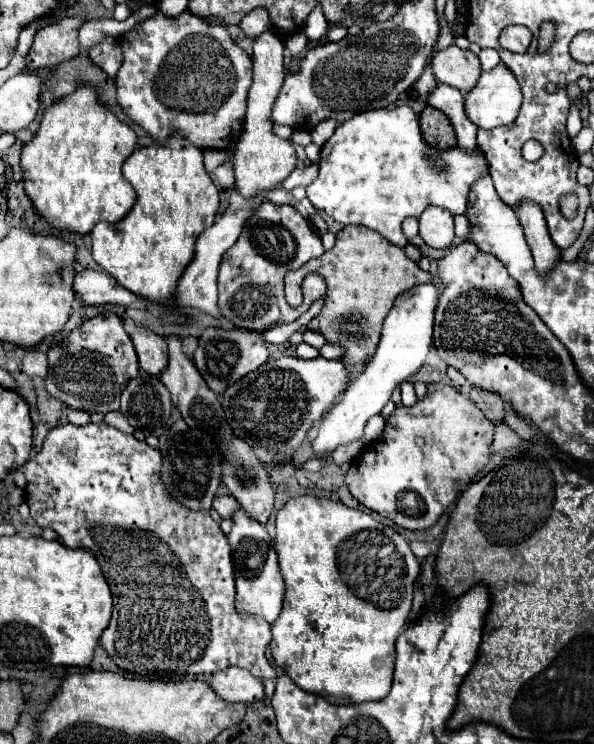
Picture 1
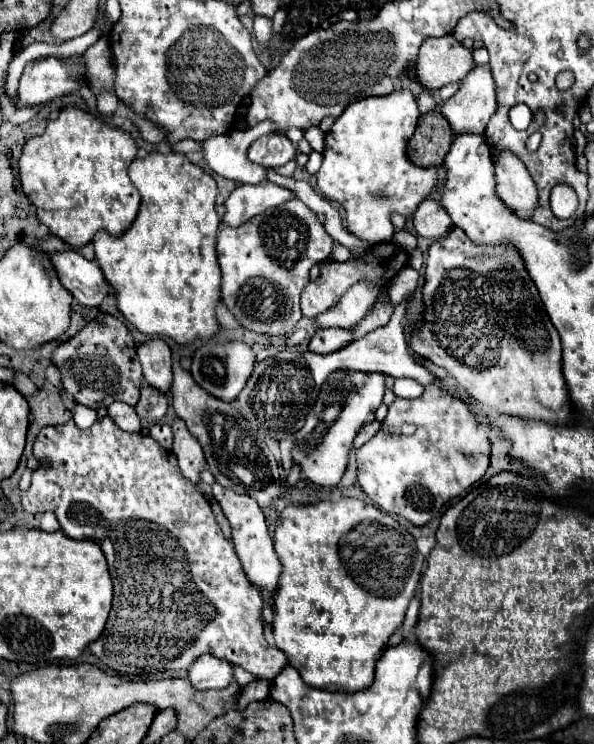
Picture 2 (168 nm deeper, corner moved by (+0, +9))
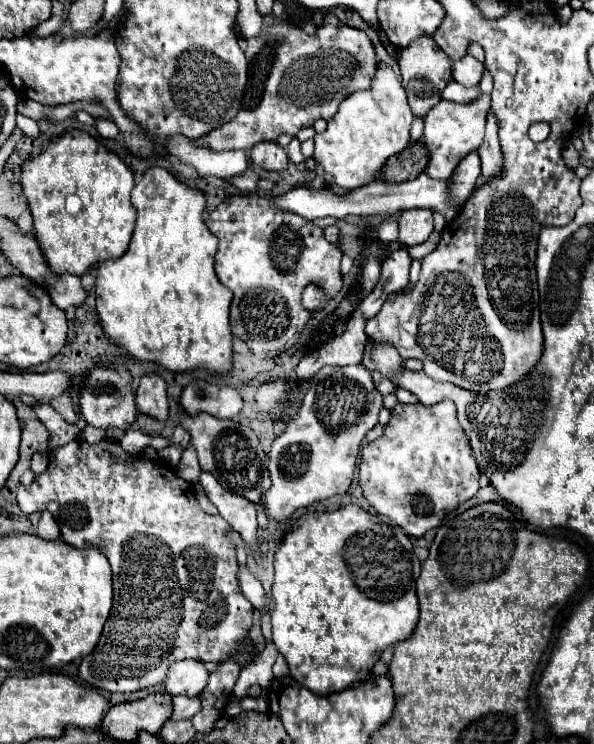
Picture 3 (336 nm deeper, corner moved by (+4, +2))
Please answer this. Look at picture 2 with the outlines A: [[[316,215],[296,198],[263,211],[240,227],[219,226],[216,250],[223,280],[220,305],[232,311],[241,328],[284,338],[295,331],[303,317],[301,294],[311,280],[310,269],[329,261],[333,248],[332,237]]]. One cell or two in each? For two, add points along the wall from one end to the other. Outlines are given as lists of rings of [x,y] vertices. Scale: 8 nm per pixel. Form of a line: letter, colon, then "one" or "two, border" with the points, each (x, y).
A: one

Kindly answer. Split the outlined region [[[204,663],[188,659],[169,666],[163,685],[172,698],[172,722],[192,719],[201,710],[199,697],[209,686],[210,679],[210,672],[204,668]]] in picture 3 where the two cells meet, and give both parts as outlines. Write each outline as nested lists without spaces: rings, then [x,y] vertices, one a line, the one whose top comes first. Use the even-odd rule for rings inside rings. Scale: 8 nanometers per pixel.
[[[188,659],[169,666],[164,680],[165,692],[188,698],[200,697],[209,686],[210,672],[204,668],[205,662]]]
[[[171,695],[173,711],[171,715],[172,722],[192,719],[194,714],[201,710],[199,697],[188,698],[181,695]]]

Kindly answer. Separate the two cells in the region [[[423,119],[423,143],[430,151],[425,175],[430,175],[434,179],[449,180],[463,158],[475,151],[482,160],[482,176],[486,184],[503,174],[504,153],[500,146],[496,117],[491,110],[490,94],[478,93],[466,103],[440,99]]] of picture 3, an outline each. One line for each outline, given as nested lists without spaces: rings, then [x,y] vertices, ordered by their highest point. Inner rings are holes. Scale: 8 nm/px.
[[[478,93],[466,103],[440,99],[423,117],[423,143],[430,151],[428,167],[424,174],[434,179],[449,180],[463,158],[477,151],[484,141],[486,119],[490,109],[491,95],[487,93]]]
[[[490,109],[486,119],[484,141],[477,148],[479,158],[482,160],[482,176],[486,184],[495,181],[504,170],[504,153],[500,146],[498,130],[495,114]]]

